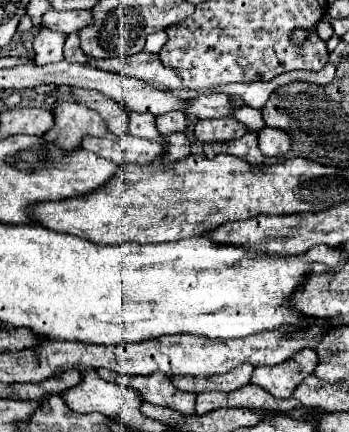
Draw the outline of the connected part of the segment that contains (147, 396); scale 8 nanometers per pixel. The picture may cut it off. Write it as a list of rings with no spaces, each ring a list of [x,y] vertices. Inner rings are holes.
[[[98,368],[96,370],[98,376],[102,380],[108,380],[108,382],[116,382],[124,388],[134,388],[138,390],[140,398],[144,402],[150,402],[150,404],[158,404],[158,406],[166,406],[166,408],[172,408],[180,414],[194,414],[194,400],[196,396],[190,394],[190,392],[182,392],[182,390],[176,390],[172,384],[170,384],[170,378],[166,374],[146,374],[146,376],[122,376],[122,374],[114,374],[106,368]]]

